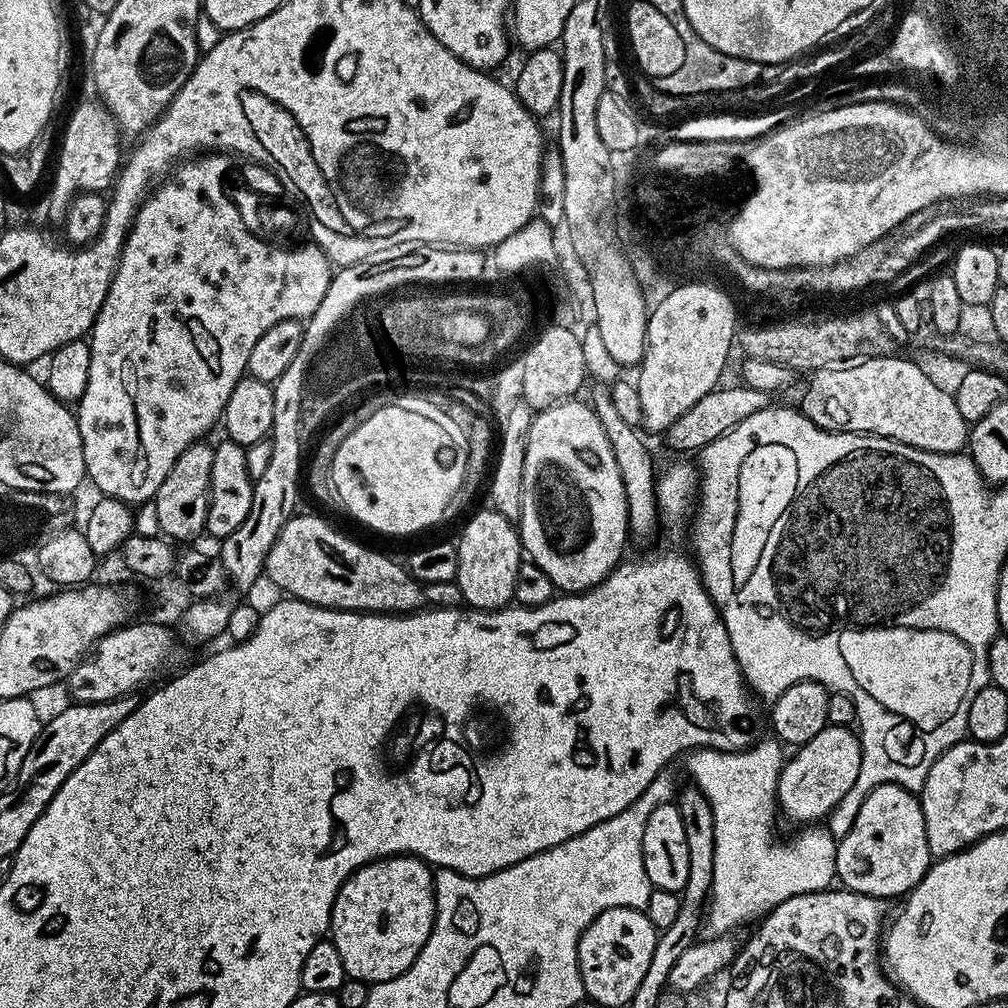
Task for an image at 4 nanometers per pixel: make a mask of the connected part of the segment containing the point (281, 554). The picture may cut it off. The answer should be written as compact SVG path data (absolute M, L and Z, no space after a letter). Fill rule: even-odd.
M301 514L293 515L292 519L286 522L286 526L282 526L282 530L278 534L278 538L274 542L274 546L270 550L270 554L264 563L264 570L267 579L272 579L278 587L281 588L281 593L287 594L289 597L297 600L305 600L308 604L313 604L315 608L335 608L337 612L363 612L365 614L407 614L409 612L419 612L425 607L424 599L425 585L417 580L403 563L400 564L396 560L391 560L384 552L375 552L372 548L367 548L364 544L359 544L356 540L351 540L344 532L339 532L332 524L327 524L320 516L300 516Z

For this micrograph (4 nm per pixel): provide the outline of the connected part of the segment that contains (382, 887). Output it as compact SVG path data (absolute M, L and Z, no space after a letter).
M386 856L378 860L372 860L368 864L364 864L356 872L351 872L351 874L344 880L344 885L341 886L338 890L338 894L334 898L330 939L334 946L338 946L338 954L342 957L342 966L344 967L345 977L349 980L360 980L364 984L371 986L398 978L398 974L402 974L412 965L414 958L418 958L422 946L426 946L426 942L430 938L435 921L436 882L433 869L426 861L420 859L418 856Z

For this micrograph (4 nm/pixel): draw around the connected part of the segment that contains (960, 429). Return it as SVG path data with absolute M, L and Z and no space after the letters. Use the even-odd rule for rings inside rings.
M900 354L893 356L870 357L861 359L859 362L849 363L847 366L833 366L824 369L813 371L807 378L808 390L804 397L798 403L799 411L803 412L807 420L812 420L814 423L821 426L831 426L837 432L859 432L862 436L881 436L882 438L890 438L902 442L906 446L914 446L918 450L926 450L927 452L941 452L942 454L950 454L951 452L963 453L968 447L968 433L970 425L967 420L962 418L962 413L958 411L955 395L948 393L946 390L940 390L938 386L930 382L926 378L926 374L922 374L915 361L911 358L903 358Z

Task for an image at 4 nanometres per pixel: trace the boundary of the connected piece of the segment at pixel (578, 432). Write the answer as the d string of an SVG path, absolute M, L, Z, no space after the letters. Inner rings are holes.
M580 398L561 400L558 404L539 409L533 415L532 425L528 431L528 441L526 442L526 463L522 465L522 510L518 521L520 542L527 559L533 560L538 566L542 566L542 570L546 570L546 574L550 574L553 589L564 594L585 592L601 584L616 569L616 565L621 563L622 557L625 555L625 553L623 554L624 543L630 540L626 489L623 486L622 474L618 470L618 461L614 456L614 450L611 449L611 440L606 436L606 430L603 429L602 423L596 417L591 403L584 400L583 402L580 401Z

